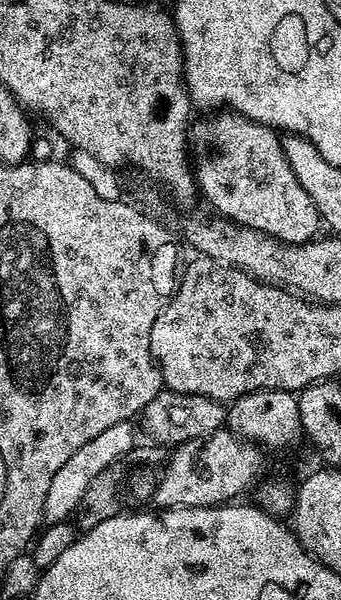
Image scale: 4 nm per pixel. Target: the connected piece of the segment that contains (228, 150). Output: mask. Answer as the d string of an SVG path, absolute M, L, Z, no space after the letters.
M214 113L217 113L214 117L206 121L194 120L191 125L191 164L200 196L204 200L206 197L220 216L237 225L265 233L268 237L276 237L287 245L303 245L306 241L314 240L318 236L317 228L320 230L323 222L317 214L315 203L311 203L311 195L303 191L299 179L295 179L295 171L291 171L291 163L287 163L287 155L283 155L278 130L249 121L240 113Z

